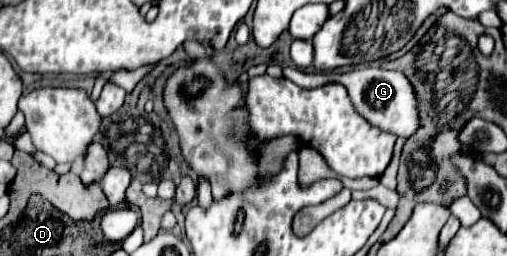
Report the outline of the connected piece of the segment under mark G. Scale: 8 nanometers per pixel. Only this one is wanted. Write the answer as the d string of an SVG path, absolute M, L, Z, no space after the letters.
M285 67L283 75L293 81L299 87L311 89L311 87L321 87L327 83L341 83L355 109L373 125L379 125L383 131L395 133L399 137L413 137L417 133L417 129L421 127L421 117L419 117L419 101L415 95L415 89L411 85L411 81L399 73L399 71L385 71L385 69L375 69L375 67L367 67L367 69L355 69L349 73L307 73L301 69L293 69L293 67Z

